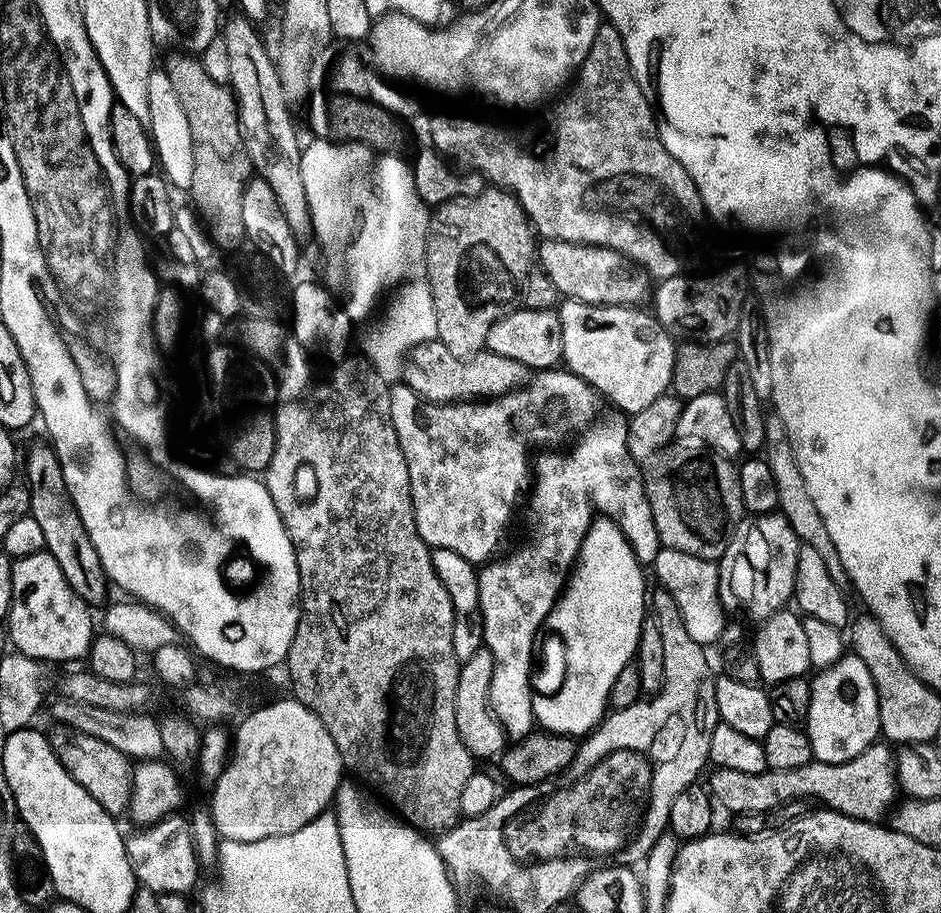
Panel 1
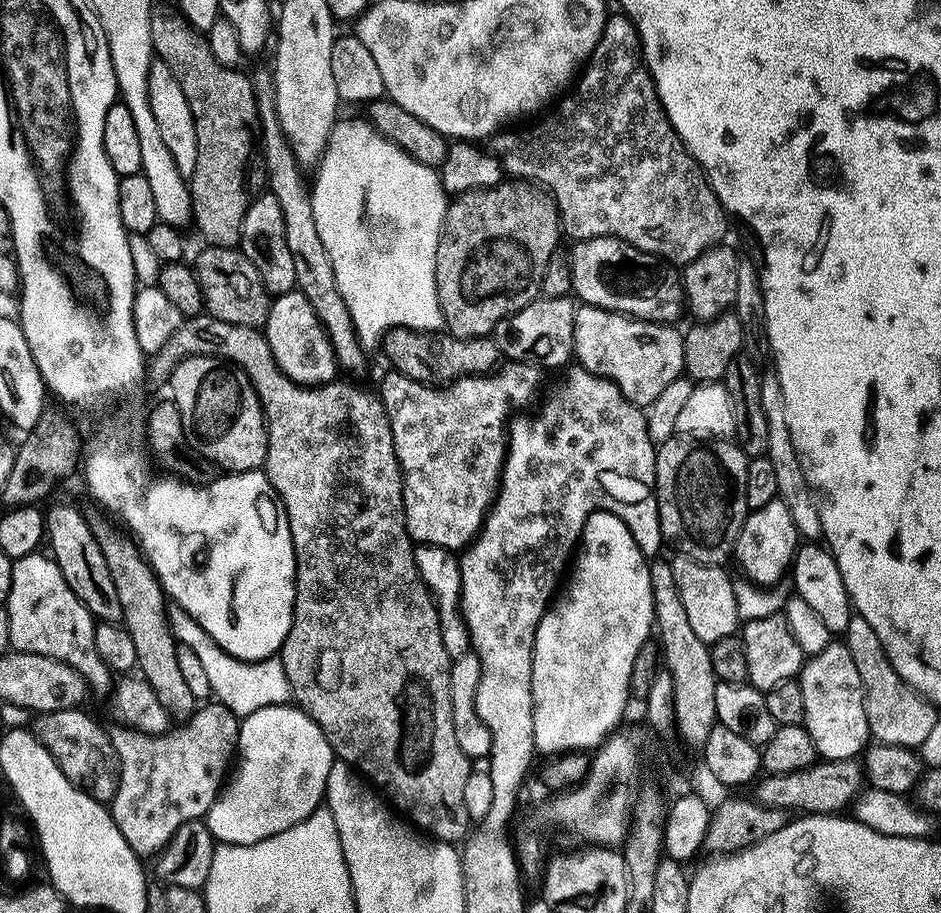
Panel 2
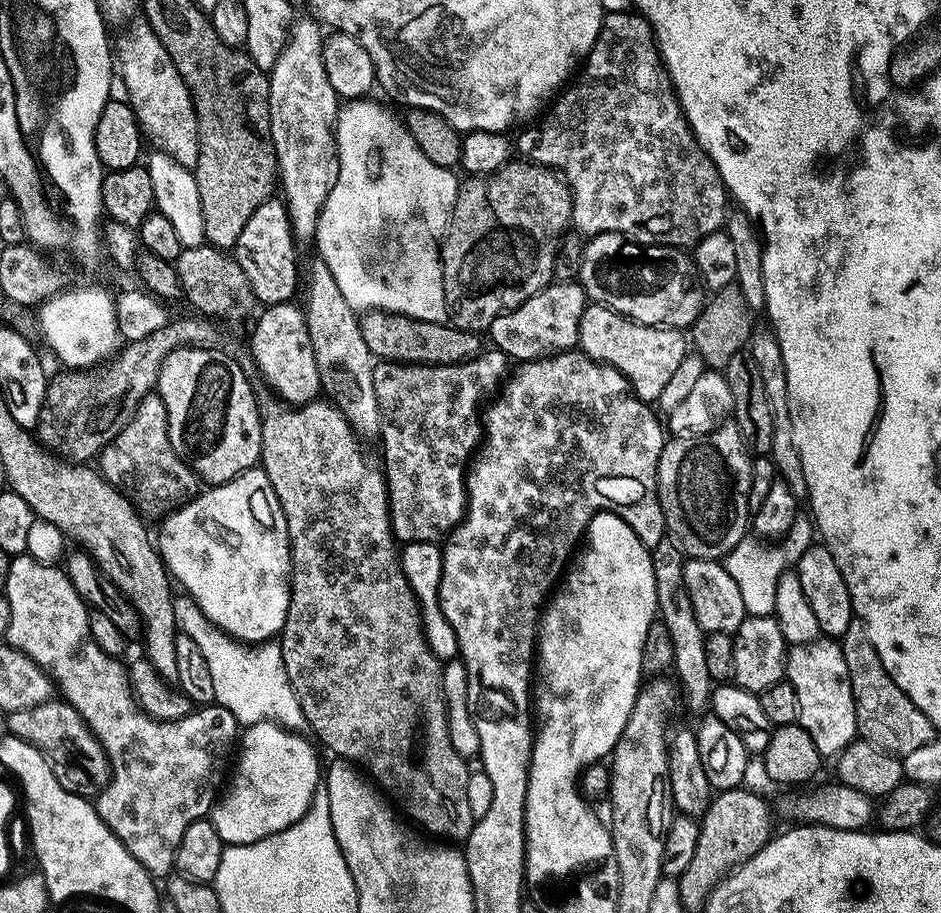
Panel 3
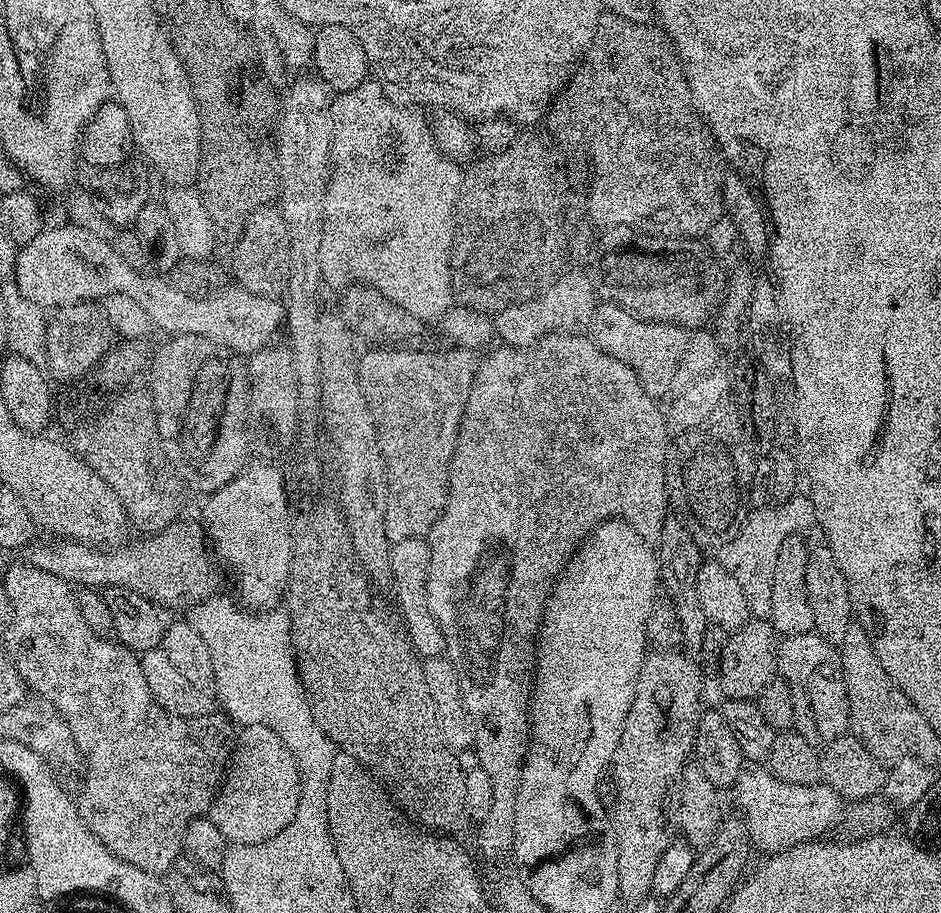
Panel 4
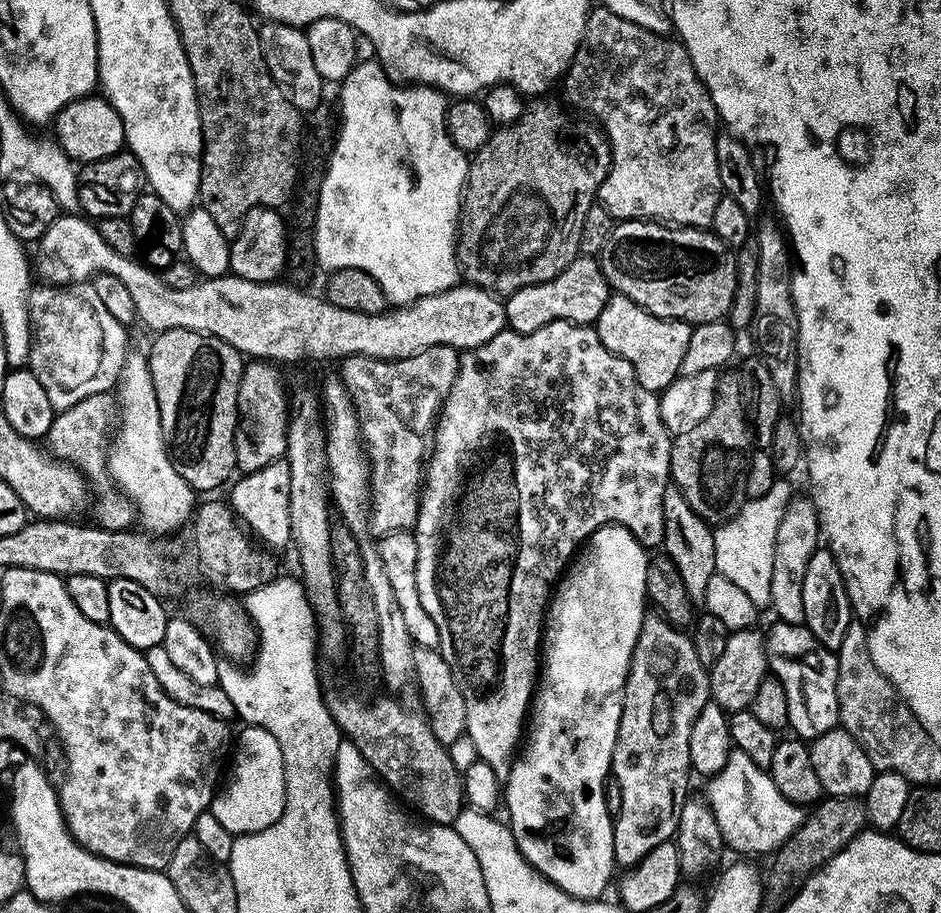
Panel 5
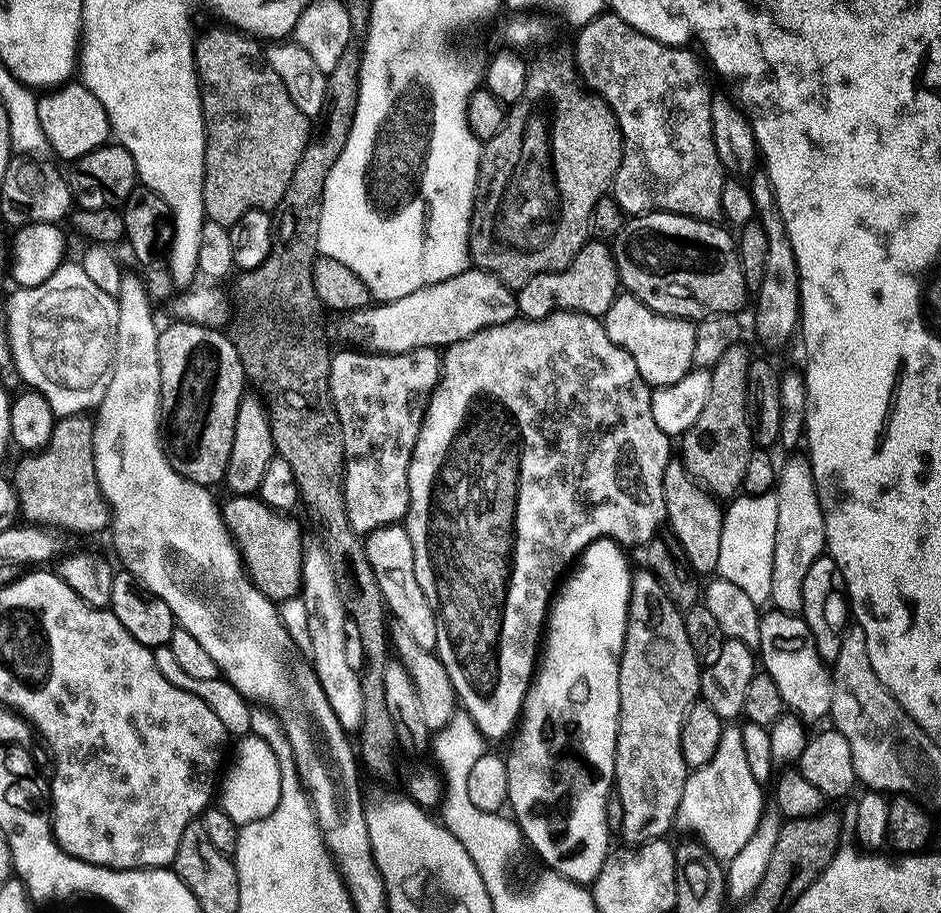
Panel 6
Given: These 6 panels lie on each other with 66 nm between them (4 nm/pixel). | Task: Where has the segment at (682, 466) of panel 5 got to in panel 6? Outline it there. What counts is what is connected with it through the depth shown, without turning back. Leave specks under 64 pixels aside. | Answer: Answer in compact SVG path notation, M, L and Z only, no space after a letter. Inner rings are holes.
M733 346L711 369L710 402L702 410L702 418L682 438L682 459L696 483L717 498L732 498L743 489L746 466L754 451L754 420L750 415L748 375L753 357L741 346Z

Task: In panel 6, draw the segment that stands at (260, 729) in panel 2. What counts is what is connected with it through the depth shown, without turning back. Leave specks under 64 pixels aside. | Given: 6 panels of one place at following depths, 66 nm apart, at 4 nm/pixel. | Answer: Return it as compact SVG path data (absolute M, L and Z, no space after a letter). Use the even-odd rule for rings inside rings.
M249 734L237 744L240 745L236 748L236 761L232 769L230 764L218 788L218 807L236 825L243 826L270 818L270 814L278 810L282 798L282 770L279 758L261 736Z

